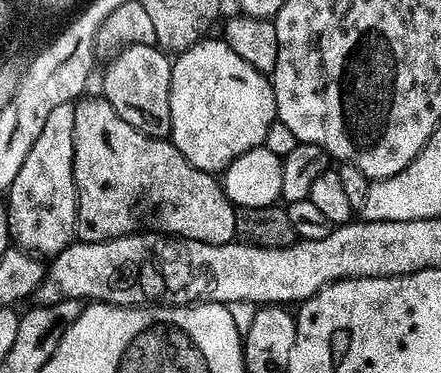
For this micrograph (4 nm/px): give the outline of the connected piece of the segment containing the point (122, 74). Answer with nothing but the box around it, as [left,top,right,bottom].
[104,44,174,139]

